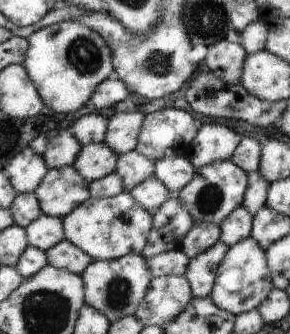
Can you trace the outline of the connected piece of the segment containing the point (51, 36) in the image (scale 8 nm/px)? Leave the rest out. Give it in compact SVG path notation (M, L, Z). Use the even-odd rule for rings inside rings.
M79 20L58 22L36 32L29 40L31 45L25 67L47 106L58 112L76 112L84 108L102 83L116 77L114 53L110 44L95 28Z

